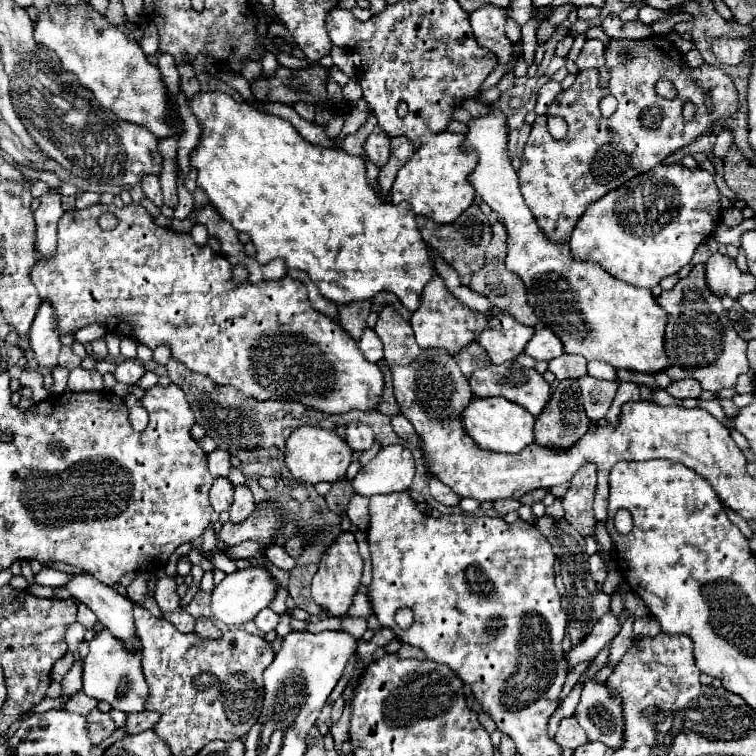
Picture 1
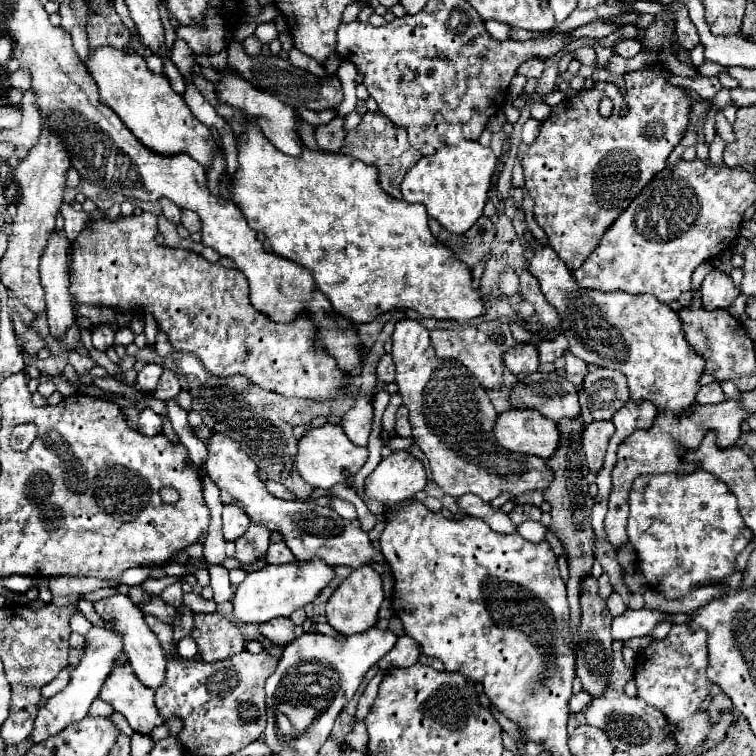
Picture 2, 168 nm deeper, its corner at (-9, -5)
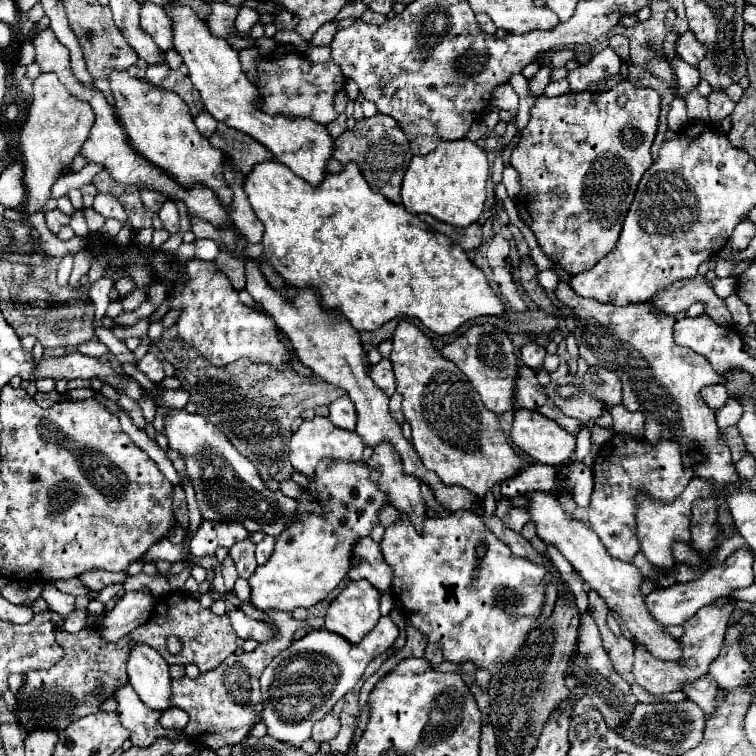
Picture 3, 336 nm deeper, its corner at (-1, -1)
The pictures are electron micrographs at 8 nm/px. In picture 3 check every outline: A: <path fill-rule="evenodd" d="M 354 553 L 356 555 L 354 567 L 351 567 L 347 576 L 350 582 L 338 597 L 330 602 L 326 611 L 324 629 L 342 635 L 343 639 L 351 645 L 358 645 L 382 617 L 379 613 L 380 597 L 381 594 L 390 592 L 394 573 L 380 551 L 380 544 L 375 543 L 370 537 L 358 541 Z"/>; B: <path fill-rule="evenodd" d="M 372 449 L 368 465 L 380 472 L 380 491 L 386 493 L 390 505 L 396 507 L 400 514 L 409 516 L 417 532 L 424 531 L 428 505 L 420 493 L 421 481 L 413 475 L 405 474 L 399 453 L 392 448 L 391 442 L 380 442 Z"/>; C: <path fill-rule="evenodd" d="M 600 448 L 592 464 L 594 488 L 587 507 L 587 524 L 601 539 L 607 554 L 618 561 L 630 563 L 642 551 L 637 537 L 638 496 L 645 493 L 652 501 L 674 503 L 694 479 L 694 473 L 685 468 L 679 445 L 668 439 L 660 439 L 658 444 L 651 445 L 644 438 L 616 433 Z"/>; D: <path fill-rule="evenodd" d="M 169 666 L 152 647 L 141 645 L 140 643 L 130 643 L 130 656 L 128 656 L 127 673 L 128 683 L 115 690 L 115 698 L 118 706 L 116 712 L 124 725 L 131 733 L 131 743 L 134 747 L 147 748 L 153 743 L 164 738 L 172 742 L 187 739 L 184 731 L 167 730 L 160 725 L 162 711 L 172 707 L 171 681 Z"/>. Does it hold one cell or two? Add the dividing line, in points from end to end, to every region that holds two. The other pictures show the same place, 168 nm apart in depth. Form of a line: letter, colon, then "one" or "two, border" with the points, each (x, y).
A: two, border (350, 580), (364, 578), (381, 593)
B: one
C: one
D: two, border (128, 681), (134, 692), (149, 707), (161, 712)

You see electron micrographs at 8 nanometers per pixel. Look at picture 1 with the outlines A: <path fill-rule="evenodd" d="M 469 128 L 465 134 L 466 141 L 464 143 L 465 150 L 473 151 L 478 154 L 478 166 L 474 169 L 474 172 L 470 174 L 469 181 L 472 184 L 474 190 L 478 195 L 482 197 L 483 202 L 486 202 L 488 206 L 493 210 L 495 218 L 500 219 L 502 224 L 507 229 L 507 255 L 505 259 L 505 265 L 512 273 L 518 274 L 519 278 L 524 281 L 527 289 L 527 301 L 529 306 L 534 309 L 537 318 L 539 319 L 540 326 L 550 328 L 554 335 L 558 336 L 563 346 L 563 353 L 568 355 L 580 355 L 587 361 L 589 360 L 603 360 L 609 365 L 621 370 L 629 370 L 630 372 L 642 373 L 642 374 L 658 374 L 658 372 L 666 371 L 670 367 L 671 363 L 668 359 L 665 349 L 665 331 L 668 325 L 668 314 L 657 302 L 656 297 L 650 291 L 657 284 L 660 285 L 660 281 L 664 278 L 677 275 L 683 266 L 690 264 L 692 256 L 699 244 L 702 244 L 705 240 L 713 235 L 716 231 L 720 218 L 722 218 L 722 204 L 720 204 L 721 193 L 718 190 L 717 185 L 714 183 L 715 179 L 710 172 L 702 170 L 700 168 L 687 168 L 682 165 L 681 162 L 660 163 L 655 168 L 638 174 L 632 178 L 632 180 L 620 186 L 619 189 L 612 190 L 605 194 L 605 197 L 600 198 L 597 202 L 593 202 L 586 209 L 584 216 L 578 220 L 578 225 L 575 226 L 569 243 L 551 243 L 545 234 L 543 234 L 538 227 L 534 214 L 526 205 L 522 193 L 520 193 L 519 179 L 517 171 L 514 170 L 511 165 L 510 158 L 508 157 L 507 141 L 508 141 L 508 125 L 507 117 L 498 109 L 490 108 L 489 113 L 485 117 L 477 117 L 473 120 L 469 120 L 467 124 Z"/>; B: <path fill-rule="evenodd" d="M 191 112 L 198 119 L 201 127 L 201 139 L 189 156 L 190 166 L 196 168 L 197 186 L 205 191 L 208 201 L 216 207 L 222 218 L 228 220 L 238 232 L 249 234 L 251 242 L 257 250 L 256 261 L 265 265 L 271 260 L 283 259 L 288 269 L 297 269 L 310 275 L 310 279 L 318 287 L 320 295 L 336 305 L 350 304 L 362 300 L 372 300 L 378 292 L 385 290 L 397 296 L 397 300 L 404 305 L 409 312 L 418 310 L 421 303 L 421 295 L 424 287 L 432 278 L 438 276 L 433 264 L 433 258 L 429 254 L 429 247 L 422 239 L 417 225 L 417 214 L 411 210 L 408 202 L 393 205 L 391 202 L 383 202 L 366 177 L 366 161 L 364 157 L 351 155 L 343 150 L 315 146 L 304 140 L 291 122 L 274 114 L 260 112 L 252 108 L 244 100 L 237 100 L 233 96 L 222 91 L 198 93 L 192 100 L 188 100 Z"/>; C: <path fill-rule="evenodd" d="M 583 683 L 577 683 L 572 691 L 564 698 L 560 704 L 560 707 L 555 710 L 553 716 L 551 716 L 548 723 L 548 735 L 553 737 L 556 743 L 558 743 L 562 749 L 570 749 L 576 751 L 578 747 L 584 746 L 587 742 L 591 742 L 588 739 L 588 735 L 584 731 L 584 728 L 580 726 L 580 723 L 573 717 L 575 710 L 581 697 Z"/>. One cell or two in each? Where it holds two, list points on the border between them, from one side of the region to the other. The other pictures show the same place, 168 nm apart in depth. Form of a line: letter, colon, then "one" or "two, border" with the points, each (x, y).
A: two, border (569, 243), (570, 255), (575, 260), (593, 261), (611, 276), (632, 285), (649, 289)
B: one
C: two, border (572, 717), (566, 717), (558, 725), (555, 734), (552, 736)

